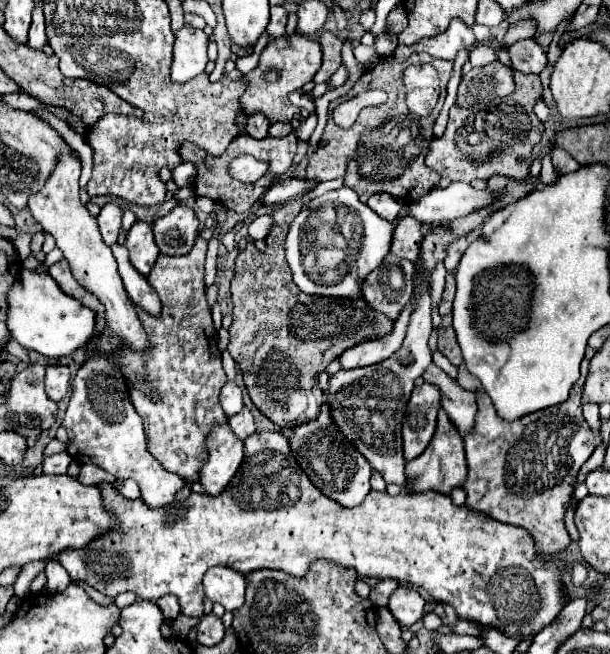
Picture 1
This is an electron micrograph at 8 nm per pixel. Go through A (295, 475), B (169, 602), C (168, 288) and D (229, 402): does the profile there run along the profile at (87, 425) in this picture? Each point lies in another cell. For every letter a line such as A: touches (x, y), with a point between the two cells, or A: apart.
A: touches (156, 507)
B: apart
C: touches (137, 413)
D: apart

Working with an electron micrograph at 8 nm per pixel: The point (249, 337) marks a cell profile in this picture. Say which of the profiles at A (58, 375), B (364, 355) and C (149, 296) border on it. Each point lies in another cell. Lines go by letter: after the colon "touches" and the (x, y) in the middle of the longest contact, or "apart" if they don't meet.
A: apart
B: touches (368, 340)
C: apart

